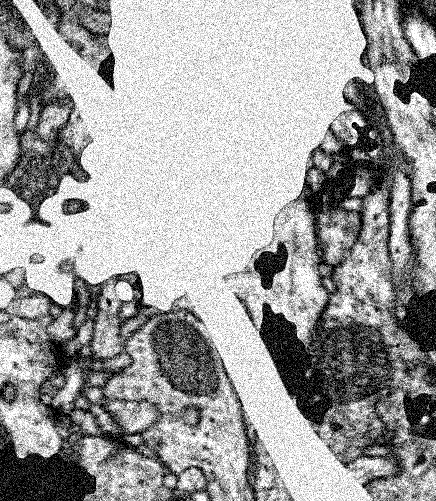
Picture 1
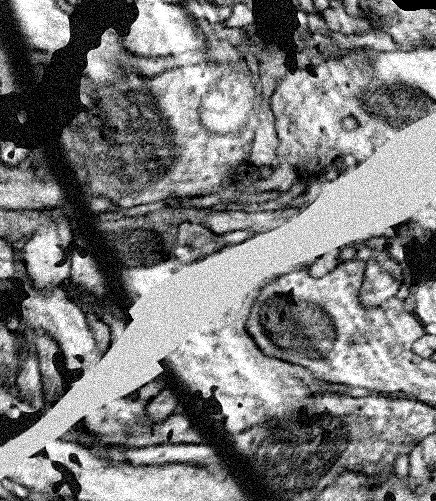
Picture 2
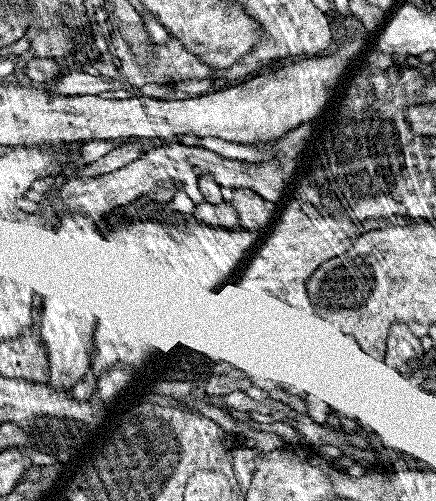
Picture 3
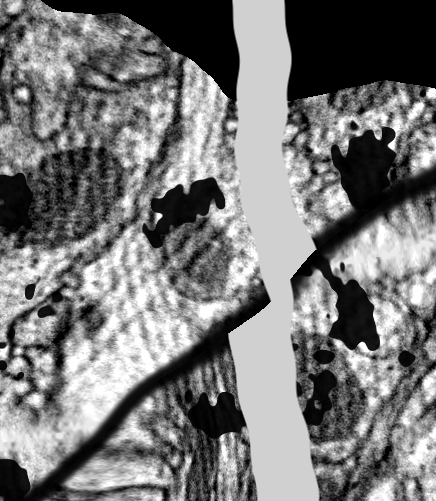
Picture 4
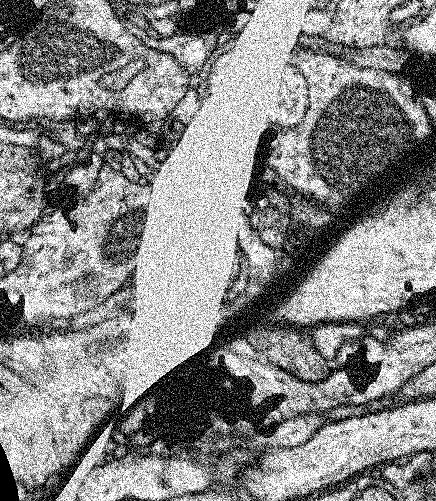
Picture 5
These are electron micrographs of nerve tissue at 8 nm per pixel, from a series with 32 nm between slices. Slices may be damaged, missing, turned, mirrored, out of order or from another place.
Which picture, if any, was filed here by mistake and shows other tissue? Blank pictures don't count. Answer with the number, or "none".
none

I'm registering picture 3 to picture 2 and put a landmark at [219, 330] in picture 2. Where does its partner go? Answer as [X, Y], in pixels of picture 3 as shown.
[279, 281]

